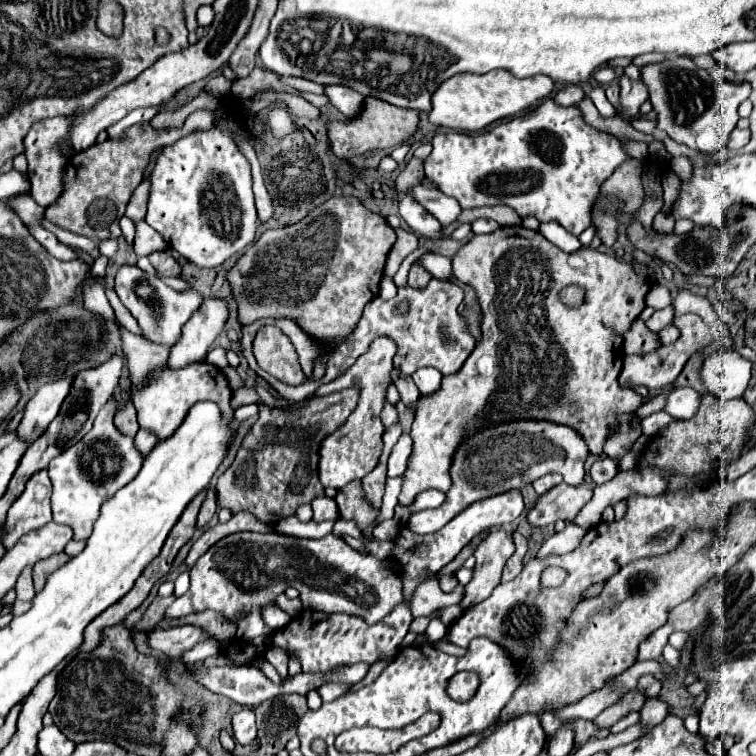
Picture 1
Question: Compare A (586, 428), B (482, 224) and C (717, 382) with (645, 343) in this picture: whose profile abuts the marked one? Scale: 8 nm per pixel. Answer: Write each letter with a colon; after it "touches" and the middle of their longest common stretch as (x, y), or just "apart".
A: touches (624, 333)
B: apart
C: apart

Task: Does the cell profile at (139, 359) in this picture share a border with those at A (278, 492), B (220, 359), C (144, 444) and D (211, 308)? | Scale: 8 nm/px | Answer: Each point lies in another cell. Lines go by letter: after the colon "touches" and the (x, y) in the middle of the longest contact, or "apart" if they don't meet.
A: touches (229, 388)
B: touches (213, 364)
C: touches (151, 430)
D: touches (183, 365)

